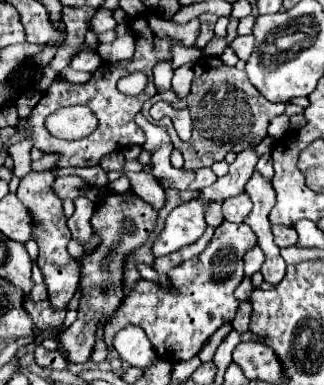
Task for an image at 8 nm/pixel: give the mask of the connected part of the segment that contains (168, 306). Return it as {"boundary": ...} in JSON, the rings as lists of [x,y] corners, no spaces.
{"boundary":[[[223,222],[199,256],[185,260],[169,272],[169,280],[175,288],[171,294],[163,294],[163,290],[155,282],[139,280],[105,328],[103,338],[107,348],[113,346],[113,338],[119,328],[135,324],[145,330],[161,360],[179,362],[193,358],[223,322],[233,320],[239,304],[233,296],[233,290],[243,280],[243,256],[255,244],[257,240],[249,224]]]}

